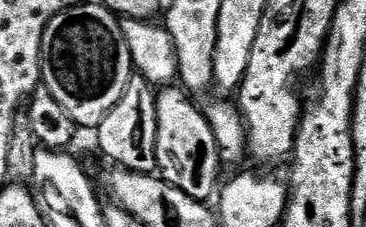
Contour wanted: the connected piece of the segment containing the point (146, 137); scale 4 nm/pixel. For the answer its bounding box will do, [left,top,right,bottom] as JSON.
[95,74,156,174]

